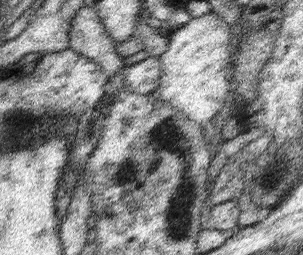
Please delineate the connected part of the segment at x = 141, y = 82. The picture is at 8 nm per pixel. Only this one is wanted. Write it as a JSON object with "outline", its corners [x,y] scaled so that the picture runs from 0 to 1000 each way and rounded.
{"outline":[[[492,220],[406,275],[406,322],[436,365],[485,369],[515,357],[535,298],[528,220]]]}

